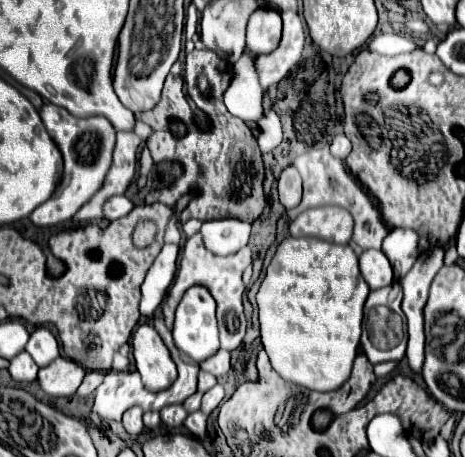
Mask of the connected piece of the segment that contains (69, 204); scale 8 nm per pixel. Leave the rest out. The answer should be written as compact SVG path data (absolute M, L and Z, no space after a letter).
M44 103L44 107L40 109L40 117L42 117L46 131L50 133L50 137L54 139L54 143L58 145L58 149L62 153L64 173L62 173L60 185L56 187L52 197L32 211L30 221L38 227L52 227L52 225L70 221L74 217L74 213L100 191L104 177L112 163L116 131L114 131L112 123L102 115L80 119L80 117L74 117L72 113L68 113L64 107L58 107L52 103Z

